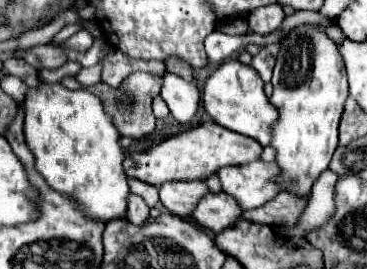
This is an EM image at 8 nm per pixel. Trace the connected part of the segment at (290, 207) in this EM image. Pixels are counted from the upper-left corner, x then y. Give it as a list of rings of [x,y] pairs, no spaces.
[[[285,191],[279,193],[275,199],[271,199],[269,203],[261,205],[259,209],[251,209],[251,211],[243,211],[243,217],[247,221],[257,221],[261,225],[295,225],[299,215],[303,213],[307,205],[307,199],[295,197],[295,195],[287,195]]]

